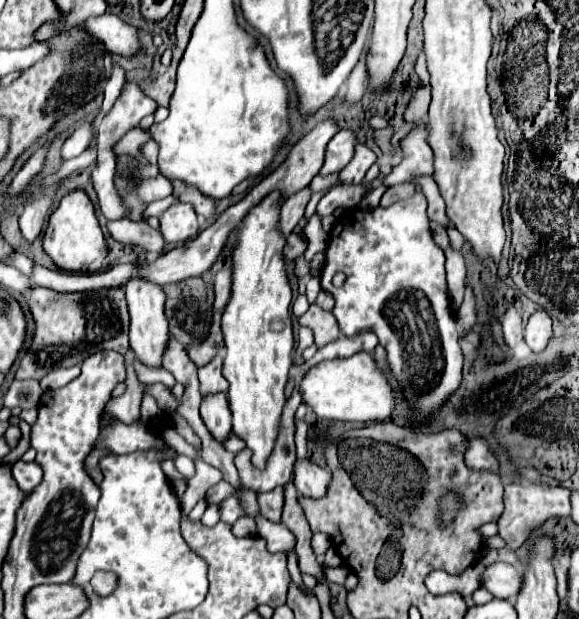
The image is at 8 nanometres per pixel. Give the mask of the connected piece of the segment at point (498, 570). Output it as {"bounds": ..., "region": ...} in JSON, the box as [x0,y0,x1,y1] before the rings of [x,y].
{"bounds":[483,563,523,599],"region":[[[493,563],[483,573],[483,587],[499,599],[517,597],[523,585],[523,575],[509,563]]]}

